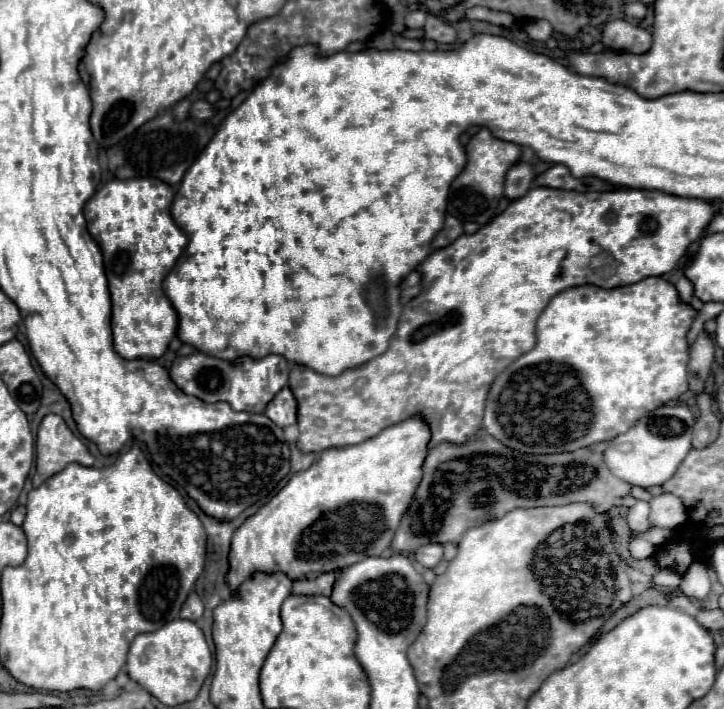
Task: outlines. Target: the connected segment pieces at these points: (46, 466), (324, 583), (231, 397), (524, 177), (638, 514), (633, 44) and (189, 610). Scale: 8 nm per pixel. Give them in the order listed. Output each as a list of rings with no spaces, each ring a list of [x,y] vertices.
[[[46,415],[36,433],[36,475],[32,483],[36,487],[42,485],[42,481],[60,473],[70,463],[92,467],[94,457],[60,415]]]
[[[324,573],[322,577],[316,577],[314,581],[294,581],[292,595],[324,595],[324,597],[328,597],[336,575],[338,573]]]
[[[192,353],[188,357],[180,357],[172,361],[170,375],[174,383],[188,395],[194,395],[206,403],[226,401],[236,411],[262,413],[266,403],[288,383],[290,363],[280,355],[266,355],[264,359],[238,359],[234,363],[204,355]]]
[[[518,161],[506,173],[506,189],[504,189],[504,195],[508,199],[522,197],[522,193],[526,193],[526,189],[530,189],[532,183],[534,183],[534,169],[528,163]]]
[[[638,501],[634,507],[630,507],[626,521],[628,521],[628,525],[630,525],[632,531],[644,533],[644,531],[652,529],[648,517],[650,517],[650,505],[646,501]]]
[[[626,19],[608,21],[602,27],[602,45],[616,49],[616,51],[632,51],[632,53],[646,53],[652,45],[652,37],[646,29],[632,25]]]
[[[190,593],[190,597],[186,599],[186,603],[182,605],[180,617],[182,619],[190,619],[190,621],[198,621],[202,617],[202,611],[204,611],[204,605],[202,605],[200,597],[196,593]]]

